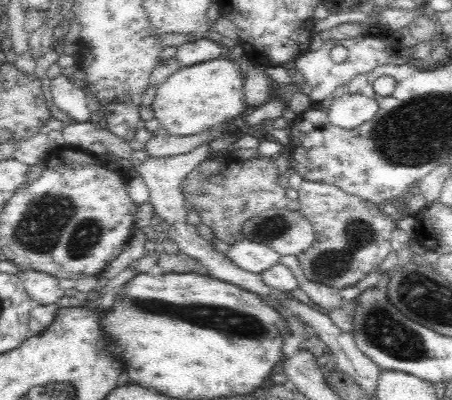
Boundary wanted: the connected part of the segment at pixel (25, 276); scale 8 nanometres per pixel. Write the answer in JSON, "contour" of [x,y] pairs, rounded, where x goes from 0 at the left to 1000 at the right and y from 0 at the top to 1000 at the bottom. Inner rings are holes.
{"contour":[[[77,675],[49,678],[42,690],[75,763],[117,763],[144,740],[126,695]]]}

